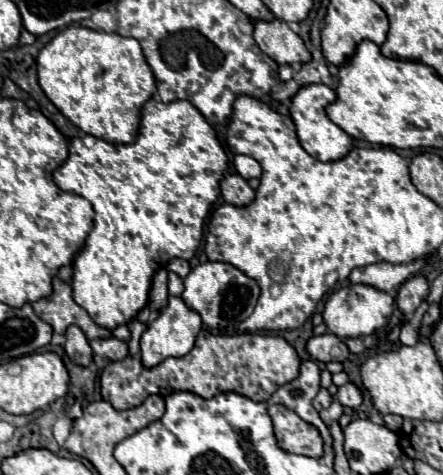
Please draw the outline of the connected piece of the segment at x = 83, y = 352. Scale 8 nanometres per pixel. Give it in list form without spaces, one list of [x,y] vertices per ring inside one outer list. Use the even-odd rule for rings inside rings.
[[[70,326],[66,330],[66,344],[64,344],[66,354],[70,356],[72,362],[80,362],[80,366],[88,366],[92,362],[92,348],[88,344],[88,338],[84,332],[76,326]]]

